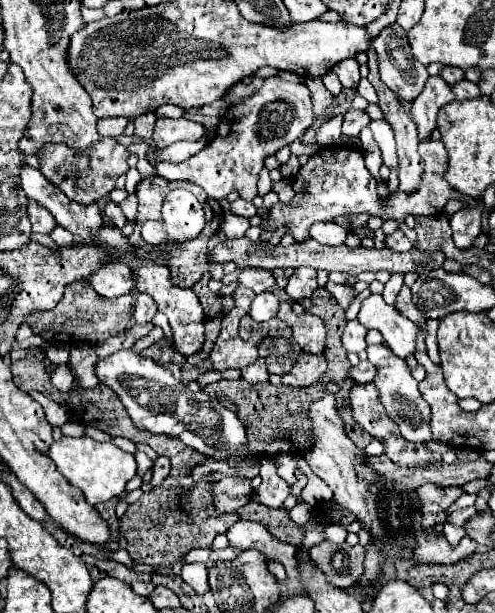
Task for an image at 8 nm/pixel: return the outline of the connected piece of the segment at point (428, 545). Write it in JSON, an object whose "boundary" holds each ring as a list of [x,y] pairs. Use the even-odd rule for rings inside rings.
{"boundary":[[[437,529],[431,531],[423,531],[417,537],[417,553],[415,559],[419,563],[443,563],[443,565],[451,565],[457,563],[461,559],[467,559],[475,553],[477,543],[471,537],[463,537],[461,543],[457,547],[451,547],[445,539],[445,535],[437,535]]]}

